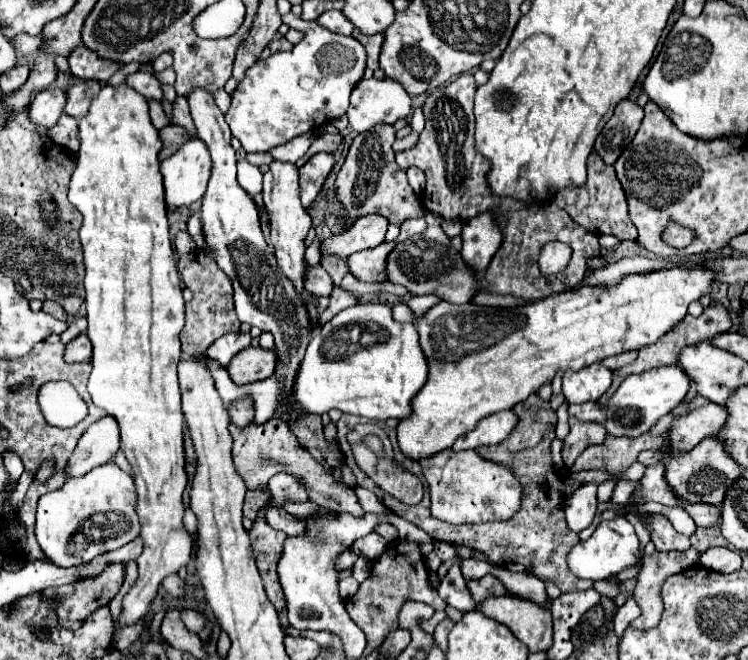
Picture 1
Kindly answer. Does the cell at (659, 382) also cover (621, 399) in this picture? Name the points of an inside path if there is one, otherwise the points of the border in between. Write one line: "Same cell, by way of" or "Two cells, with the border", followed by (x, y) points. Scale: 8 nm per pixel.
Same cell, by way of (646, 399)

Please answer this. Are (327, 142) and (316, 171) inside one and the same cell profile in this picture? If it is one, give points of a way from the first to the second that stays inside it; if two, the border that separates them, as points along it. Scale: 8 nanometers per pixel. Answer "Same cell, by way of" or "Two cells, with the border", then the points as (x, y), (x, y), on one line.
Two cells, with the border (299, 169), (312, 156), (320, 152), (333, 154)

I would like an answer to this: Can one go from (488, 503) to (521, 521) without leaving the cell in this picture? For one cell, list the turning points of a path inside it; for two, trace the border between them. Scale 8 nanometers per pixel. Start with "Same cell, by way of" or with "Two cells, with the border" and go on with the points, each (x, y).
Two cells, with the border (455, 525), (510, 520), (520, 510), (523, 502), (522, 485), (511, 471)

